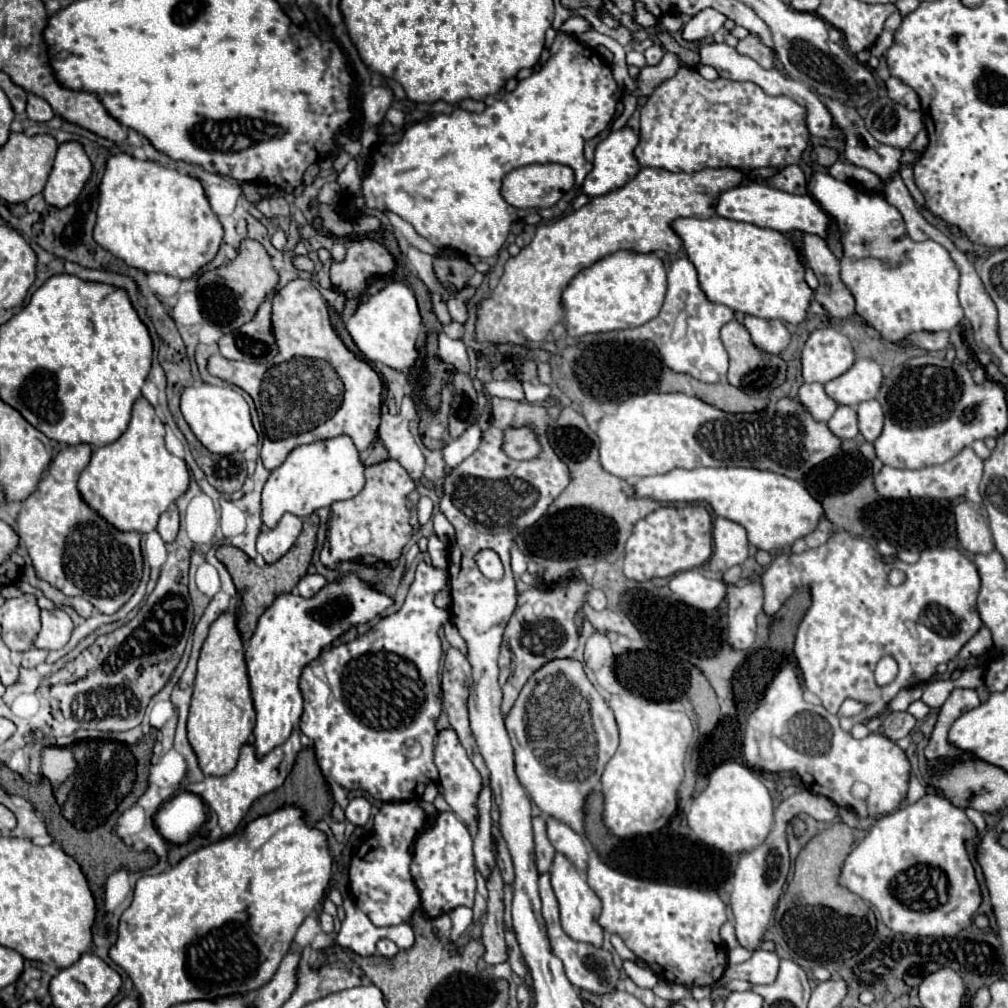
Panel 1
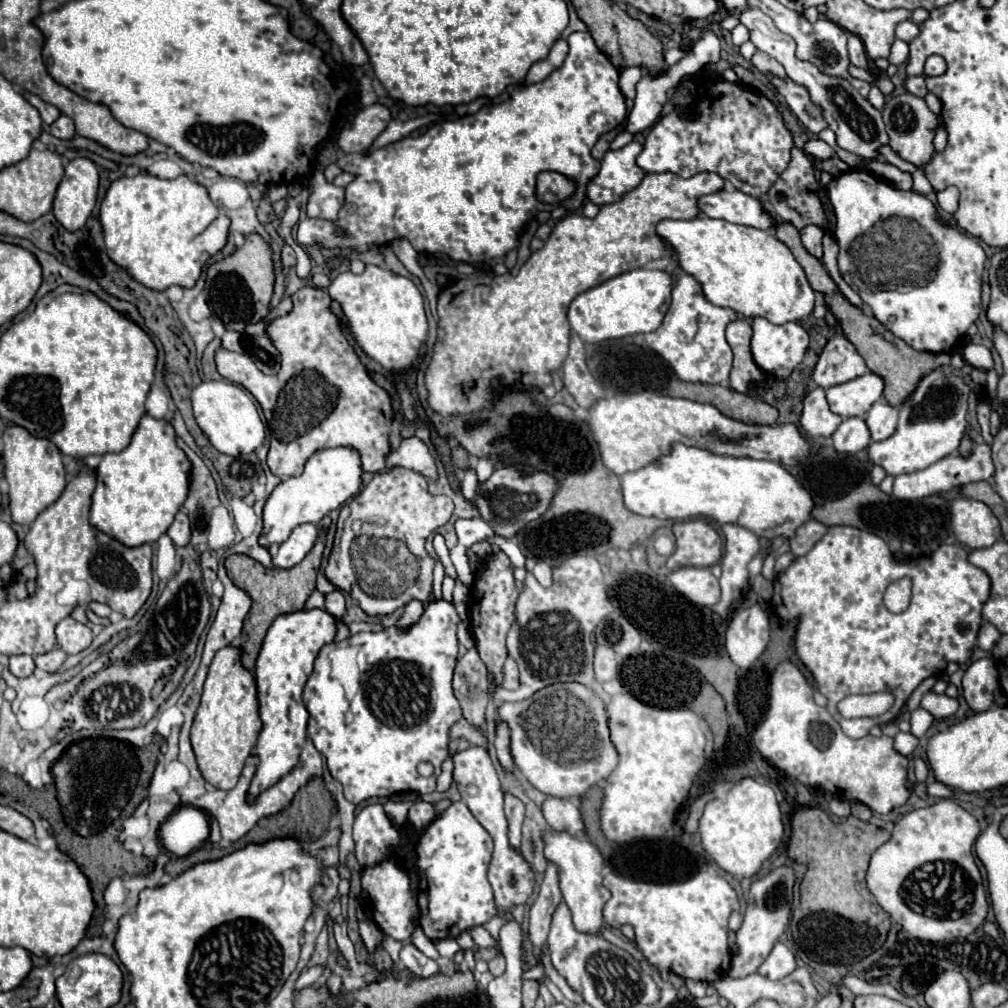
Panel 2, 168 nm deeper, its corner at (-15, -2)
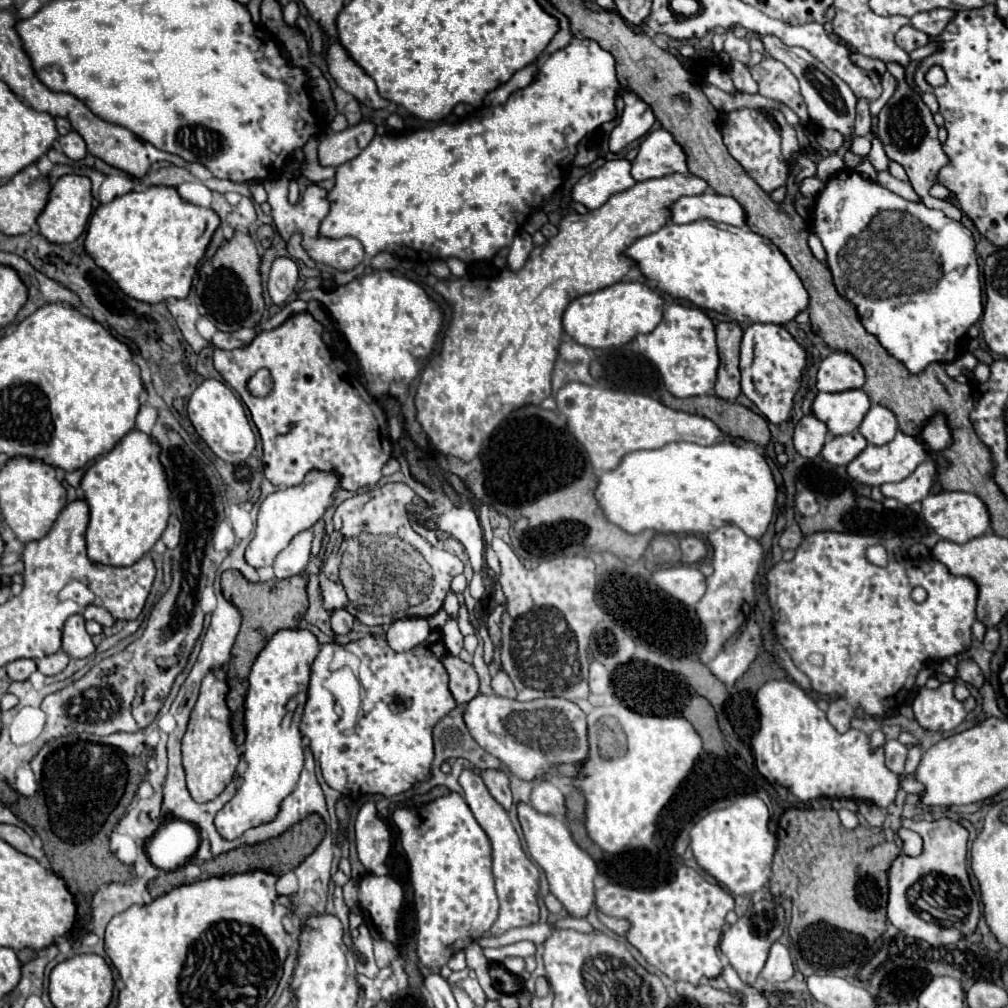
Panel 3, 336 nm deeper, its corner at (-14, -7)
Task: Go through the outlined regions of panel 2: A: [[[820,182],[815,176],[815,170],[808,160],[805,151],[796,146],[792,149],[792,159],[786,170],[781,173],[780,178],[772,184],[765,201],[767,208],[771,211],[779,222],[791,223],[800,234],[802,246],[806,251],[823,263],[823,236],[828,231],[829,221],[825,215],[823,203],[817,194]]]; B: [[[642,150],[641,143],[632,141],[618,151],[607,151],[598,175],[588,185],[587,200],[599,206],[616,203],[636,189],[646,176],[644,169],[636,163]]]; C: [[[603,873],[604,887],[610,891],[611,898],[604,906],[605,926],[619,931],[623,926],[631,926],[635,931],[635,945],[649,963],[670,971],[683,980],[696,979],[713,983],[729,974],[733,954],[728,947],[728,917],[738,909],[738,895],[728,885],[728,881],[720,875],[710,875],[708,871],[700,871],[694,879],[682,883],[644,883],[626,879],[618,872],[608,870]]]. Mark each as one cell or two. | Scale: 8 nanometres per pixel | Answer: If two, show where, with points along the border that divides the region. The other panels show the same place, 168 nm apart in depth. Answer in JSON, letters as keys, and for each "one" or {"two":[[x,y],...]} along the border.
{"A":{"two":[[798,231],[804,226],[815,225],[824,232]]},"B":"one","C":"one"}

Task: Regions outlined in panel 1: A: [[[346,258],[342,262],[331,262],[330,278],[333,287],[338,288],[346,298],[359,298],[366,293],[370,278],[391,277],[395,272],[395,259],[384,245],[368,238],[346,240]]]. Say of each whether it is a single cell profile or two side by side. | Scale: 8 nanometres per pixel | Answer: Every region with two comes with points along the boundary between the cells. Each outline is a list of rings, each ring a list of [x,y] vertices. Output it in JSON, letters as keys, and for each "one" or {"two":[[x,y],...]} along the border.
{"A":"one"}

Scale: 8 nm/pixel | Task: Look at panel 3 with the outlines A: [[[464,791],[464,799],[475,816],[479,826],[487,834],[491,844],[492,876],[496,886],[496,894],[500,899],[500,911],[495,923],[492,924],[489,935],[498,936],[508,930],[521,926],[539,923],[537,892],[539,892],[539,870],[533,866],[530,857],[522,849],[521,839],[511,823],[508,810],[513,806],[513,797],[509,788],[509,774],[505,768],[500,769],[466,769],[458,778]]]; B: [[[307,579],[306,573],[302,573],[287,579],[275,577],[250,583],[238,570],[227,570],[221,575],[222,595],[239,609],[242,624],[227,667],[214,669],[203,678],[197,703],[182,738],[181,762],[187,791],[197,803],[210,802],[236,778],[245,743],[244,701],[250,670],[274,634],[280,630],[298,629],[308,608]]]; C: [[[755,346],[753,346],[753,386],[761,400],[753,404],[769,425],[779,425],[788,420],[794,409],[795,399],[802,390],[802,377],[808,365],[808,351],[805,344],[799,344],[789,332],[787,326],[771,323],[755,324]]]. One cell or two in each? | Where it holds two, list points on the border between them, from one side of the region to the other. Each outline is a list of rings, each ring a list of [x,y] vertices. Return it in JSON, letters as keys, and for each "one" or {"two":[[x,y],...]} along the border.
{"A":{"two":[[480,771],[479,775],[487,791],[506,811]]},"B":{"two":[[225,668],[227,684],[226,706],[231,714],[230,728],[234,744],[240,752]]},"C":"one"}

